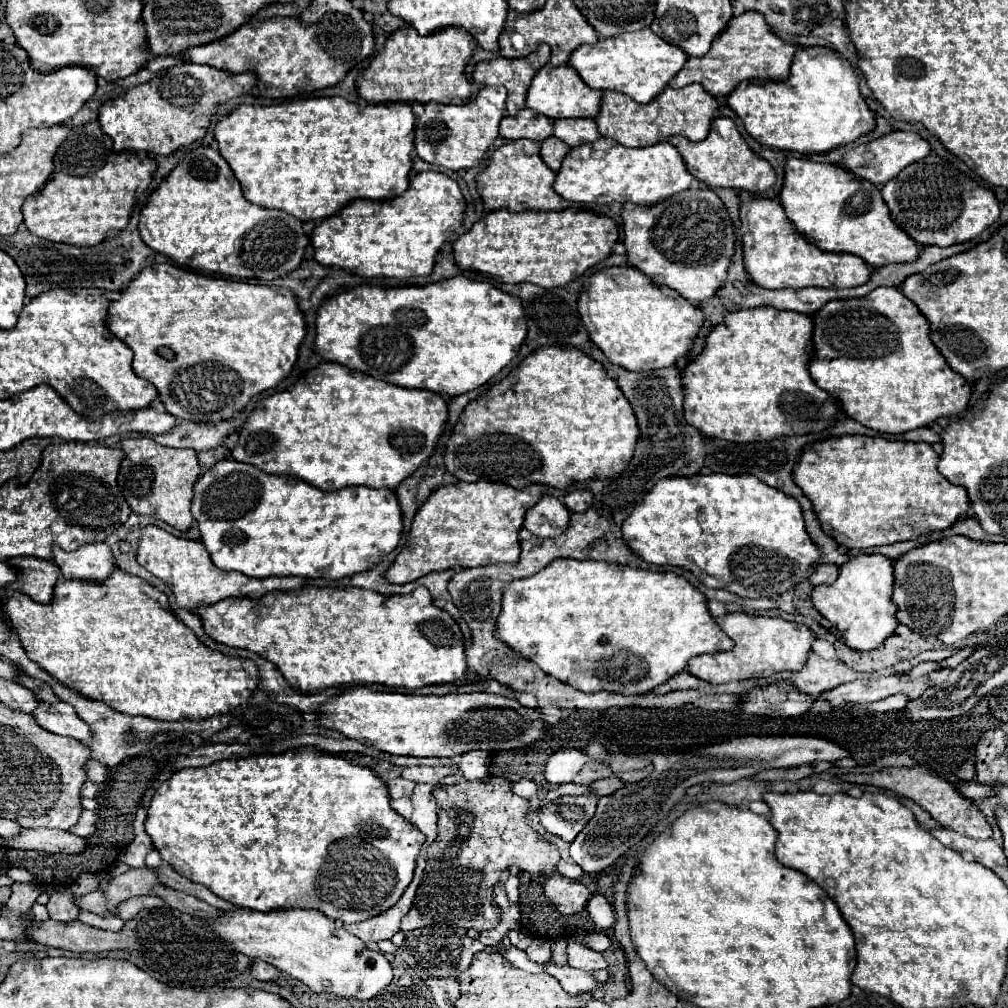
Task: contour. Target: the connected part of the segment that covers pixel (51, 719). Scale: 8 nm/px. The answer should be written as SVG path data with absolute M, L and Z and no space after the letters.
M41 703L33 717L51 733L73 737L81 743L89 743L93 737L91 727L81 717L77 717L75 709L67 703Z

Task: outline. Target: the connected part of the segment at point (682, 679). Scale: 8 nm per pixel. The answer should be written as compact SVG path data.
M681 671L681 673L677 673L675 677L671 677L667 683L655 687L653 693L663 695L663 693L669 693L669 691L679 691L679 689L697 689L697 687L701 687L701 679L697 679L695 675L691 675L691 673L687 673L687 671Z

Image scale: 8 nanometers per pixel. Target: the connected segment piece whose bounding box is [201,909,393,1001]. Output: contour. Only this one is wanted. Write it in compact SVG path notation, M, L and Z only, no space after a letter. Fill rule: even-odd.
M239 909L217 921L201 921L201 925L215 929L219 937L231 941L235 949L249 959L261 959L275 965L289 977L305 983L315 993L323 991L363 1001L373 999L393 979L393 967L385 955L369 949L359 937L347 933L343 927L337 927L333 919L325 917L321 911L285 909L259 913Z

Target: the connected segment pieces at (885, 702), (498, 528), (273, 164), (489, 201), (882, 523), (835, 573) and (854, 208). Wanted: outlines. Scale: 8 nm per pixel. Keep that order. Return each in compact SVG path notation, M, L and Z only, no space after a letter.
M897 693L897 695L889 695L885 699L879 699L879 713L887 713L887 711L899 711L903 709L903 705L907 705L909 697L905 693Z
M459 481L455 485L439 487L417 511L407 545L387 569L385 577L391 583L403 585L433 571L519 561L519 531L523 527L525 513L541 497L541 485L529 485L521 491L491 481Z
M341 97L297 99L279 105L241 105L215 125L219 153L233 169L247 201L281 209L301 221L323 221L357 199L387 201L409 189L415 115L409 103L357 105Z
M519 139L495 149L485 171L477 177L477 189L487 211L495 209L559 211L563 199L559 197L559 193L555 193L553 181L555 181L555 171L551 171L543 163L539 155L539 143L531 139Z
M843 435L809 445L799 455L795 483L817 509L821 527L847 549L867 549L899 541L927 537L933 531L945 531L971 509L967 489L949 483L937 471L939 455L929 443L887 441L881 437Z
M819 563L815 565L815 569L811 571L811 577L809 581L813 585L831 585L835 579L839 577L839 567L833 565L833 563Z
M789 157L779 197L795 227L823 251L859 255L873 269L915 263L919 259L921 247L895 225L879 187L855 177L839 165Z

